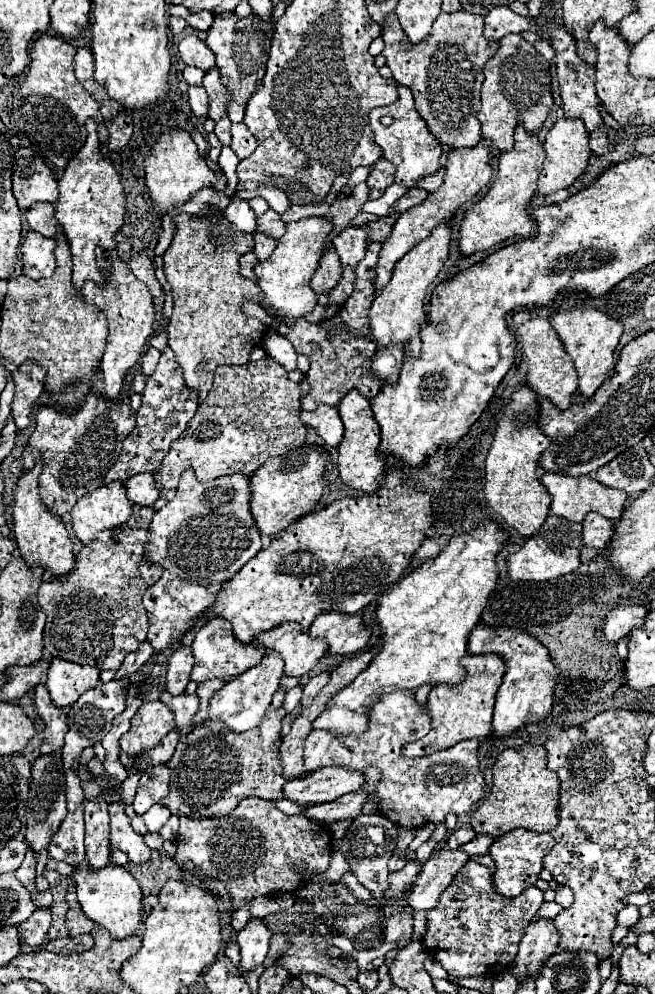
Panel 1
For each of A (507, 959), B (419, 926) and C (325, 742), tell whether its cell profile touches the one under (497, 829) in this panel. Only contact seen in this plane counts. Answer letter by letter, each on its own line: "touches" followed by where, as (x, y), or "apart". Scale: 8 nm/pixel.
A: apart
B: apart
C: touches (479, 800)

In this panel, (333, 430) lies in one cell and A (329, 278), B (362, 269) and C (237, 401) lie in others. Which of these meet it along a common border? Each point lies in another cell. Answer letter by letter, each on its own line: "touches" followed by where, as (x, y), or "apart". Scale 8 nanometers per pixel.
A: apart
B: touches (319, 405)
C: touches (301, 420)

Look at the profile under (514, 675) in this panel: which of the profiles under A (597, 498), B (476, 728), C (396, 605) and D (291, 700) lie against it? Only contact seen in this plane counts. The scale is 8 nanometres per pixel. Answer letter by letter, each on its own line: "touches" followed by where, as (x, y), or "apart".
A: apart
B: touches (499, 684)
C: touches (468, 637)
D: apart

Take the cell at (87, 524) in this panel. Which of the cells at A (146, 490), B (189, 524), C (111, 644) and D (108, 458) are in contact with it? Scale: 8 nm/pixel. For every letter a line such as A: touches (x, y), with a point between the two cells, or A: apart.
A: touches (127, 496)
B: apart
C: touches (103, 530)
D: touches (84, 497)

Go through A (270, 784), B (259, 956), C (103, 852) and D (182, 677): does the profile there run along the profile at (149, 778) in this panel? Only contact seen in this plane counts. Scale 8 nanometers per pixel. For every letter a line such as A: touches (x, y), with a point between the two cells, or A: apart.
A: touches (170, 782)
B: apart
C: apart
D: apart

